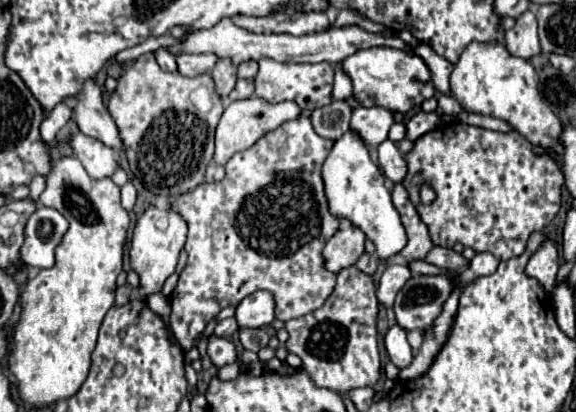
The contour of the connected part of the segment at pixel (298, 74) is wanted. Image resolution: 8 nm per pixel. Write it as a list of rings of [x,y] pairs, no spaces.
[[[269,58],[259,60],[259,72],[255,76],[255,96],[265,102],[283,102],[291,100],[297,102],[301,108],[323,108],[333,102],[331,90],[333,90],[333,78],[335,70],[331,64],[283,64]]]

